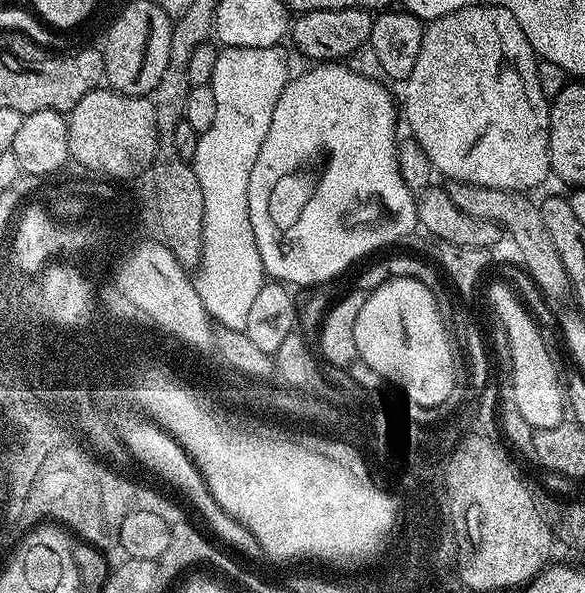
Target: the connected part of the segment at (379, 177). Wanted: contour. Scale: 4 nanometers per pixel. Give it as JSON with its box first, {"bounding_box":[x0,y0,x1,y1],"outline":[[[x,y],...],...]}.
{"bounding_box":[249,61,419,289],"outline":[[[325,61],[320,65],[313,65],[310,71],[305,71],[301,76],[290,78],[285,84],[283,93],[275,105],[275,113],[271,113],[271,129],[267,129],[267,137],[259,149],[259,157],[251,169],[249,178],[249,216],[251,229],[255,229],[255,245],[259,245],[259,257],[263,257],[265,274],[270,280],[280,281],[298,289],[314,285],[328,284],[328,279],[341,275],[356,259],[385,247],[388,243],[397,243],[405,239],[413,230],[419,227],[419,206],[414,192],[405,184],[403,173],[399,173],[397,160],[397,119],[399,123],[399,107],[395,102],[395,95],[384,87],[384,82],[376,83],[365,75],[345,67],[341,61]]]}

